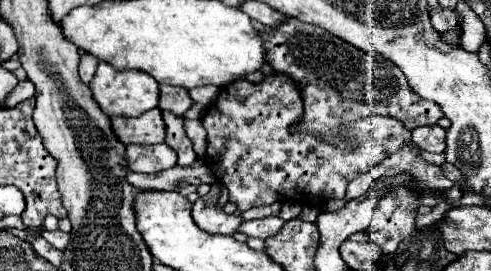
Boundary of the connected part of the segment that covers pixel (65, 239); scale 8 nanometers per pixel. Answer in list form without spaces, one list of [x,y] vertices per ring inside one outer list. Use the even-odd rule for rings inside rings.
[[[40,230],[40,234],[42,234],[42,238],[46,240],[46,242],[50,242],[54,248],[58,248],[58,250],[64,250],[66,246],[68,246],[68,242],[70,242],[70,236],[68,234],[64,234],[64,232],[60,232],[60,230],[56,230],[56,232],[48,232],[48,230]]]

